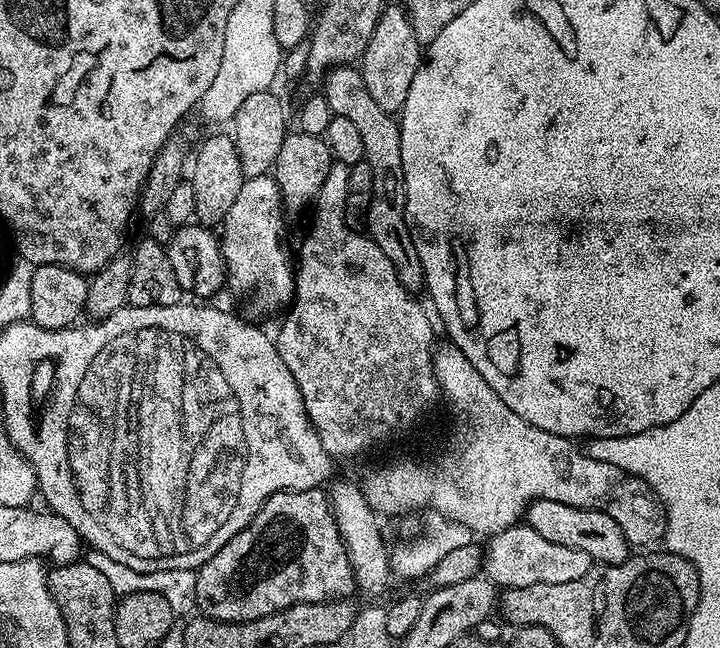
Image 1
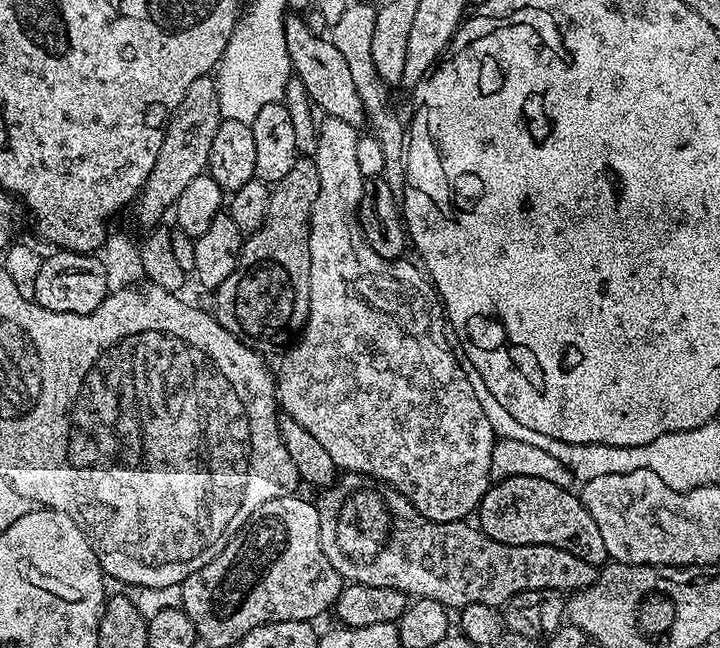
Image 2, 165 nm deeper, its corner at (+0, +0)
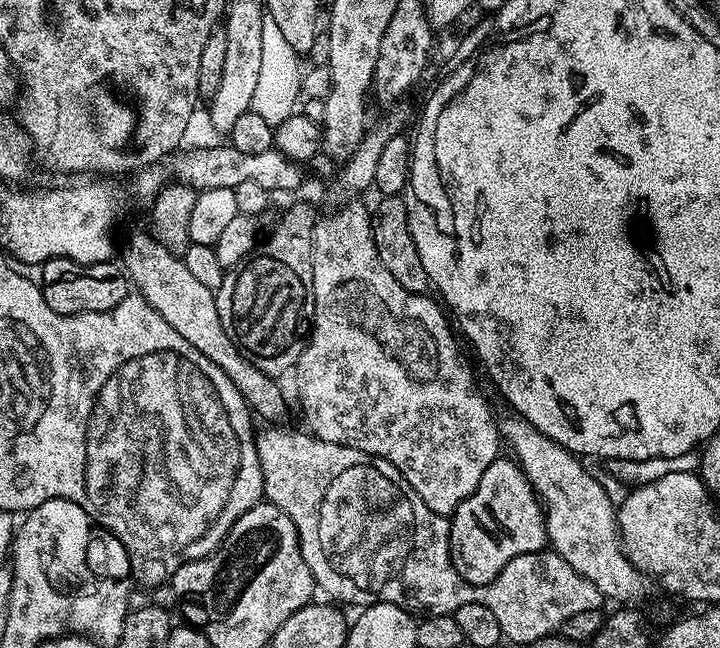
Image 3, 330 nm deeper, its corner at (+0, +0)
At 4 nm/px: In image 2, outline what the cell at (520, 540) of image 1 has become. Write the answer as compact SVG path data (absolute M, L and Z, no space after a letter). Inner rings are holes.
M365 493L364 496L356 496L342 509L342 514L338 514L331 521L328 529L328 535L324 537L324 553L330 562L330 566L334 566L334 570L339 574L341 581L348 584L365 584L374 587L389 587L390 590L402 591L409 598L423 598L433 600L434 602L442 602L444 607L449 610L459 610L468 604L491 604L493 606L504 606L511 601L513 596L520 592L538 592L546 588L555 588L557 590L579 590L588 588L594 583L598 575L597 565L590 562L582 562L582 558L574 558L574 554L570 554L561 548L554 546L542 546L541 544L503 544L497 540L491 540L487 534L481 532L479 527L473 526L471 523L463 520L455 520L454 522L434 522L427 520L422 514L418 514L418 510L414 510L414 506L405 497L402 502L398 500L398 504L390 504L390 500L381 493Z

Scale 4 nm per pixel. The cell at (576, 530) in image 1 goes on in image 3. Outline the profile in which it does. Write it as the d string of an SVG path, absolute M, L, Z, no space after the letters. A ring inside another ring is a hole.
M497 458L486 466L478 490L456 507L448 525L448 552L457 577L476 588L494 582L514 558L545 551L548 531L544 525L544 506L515 459Z

